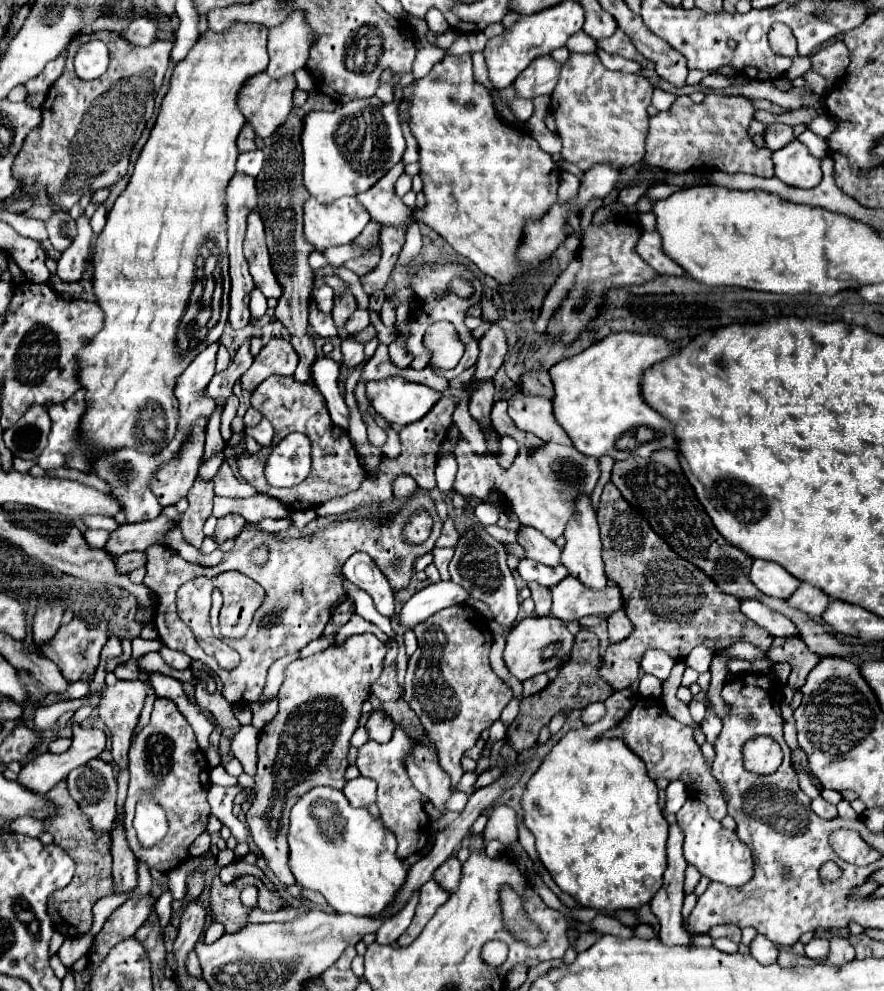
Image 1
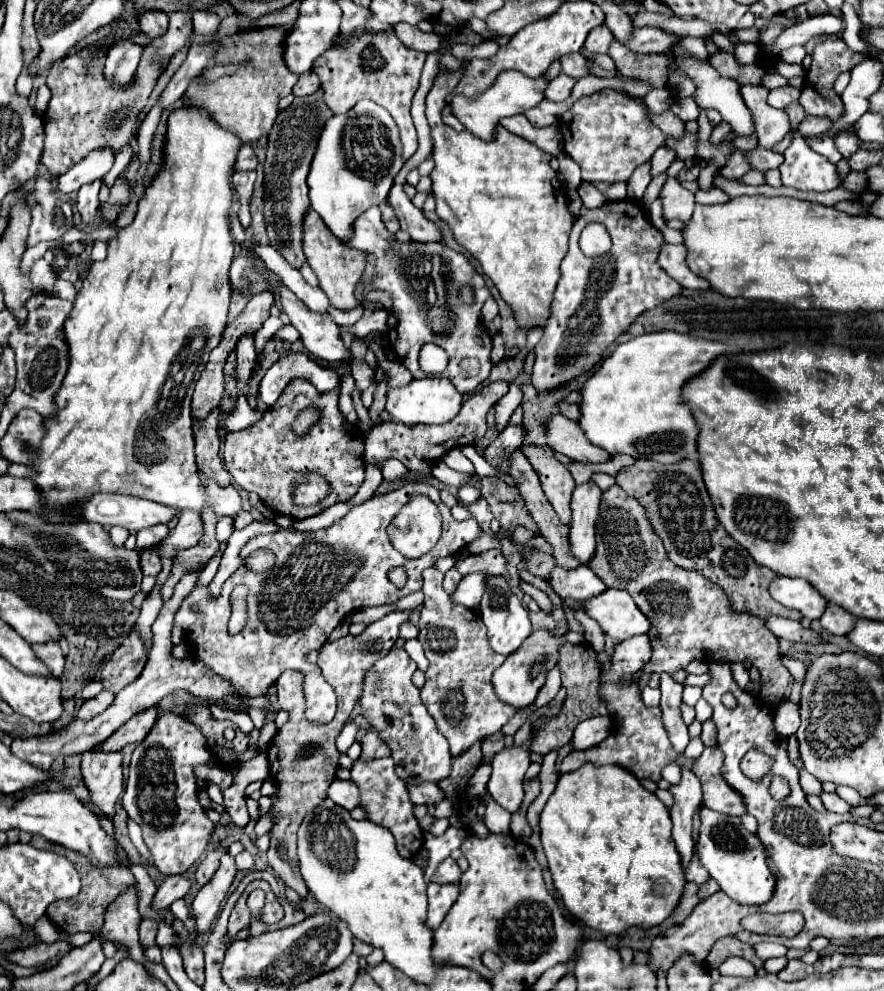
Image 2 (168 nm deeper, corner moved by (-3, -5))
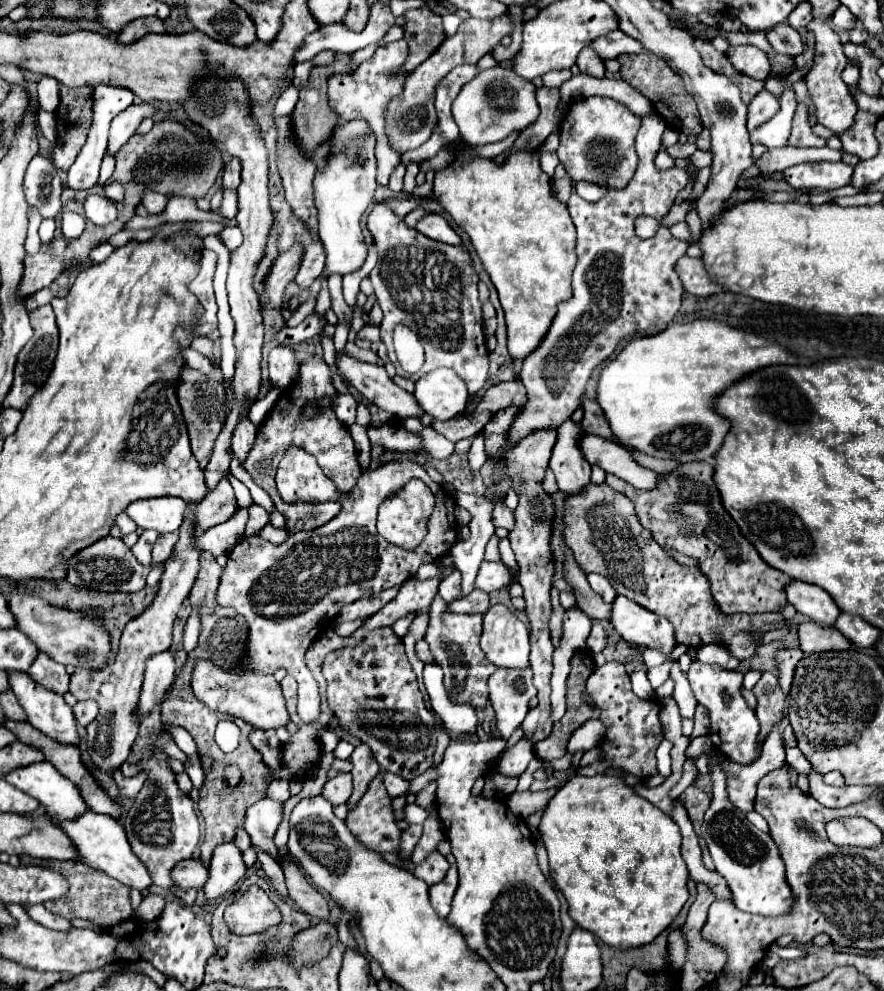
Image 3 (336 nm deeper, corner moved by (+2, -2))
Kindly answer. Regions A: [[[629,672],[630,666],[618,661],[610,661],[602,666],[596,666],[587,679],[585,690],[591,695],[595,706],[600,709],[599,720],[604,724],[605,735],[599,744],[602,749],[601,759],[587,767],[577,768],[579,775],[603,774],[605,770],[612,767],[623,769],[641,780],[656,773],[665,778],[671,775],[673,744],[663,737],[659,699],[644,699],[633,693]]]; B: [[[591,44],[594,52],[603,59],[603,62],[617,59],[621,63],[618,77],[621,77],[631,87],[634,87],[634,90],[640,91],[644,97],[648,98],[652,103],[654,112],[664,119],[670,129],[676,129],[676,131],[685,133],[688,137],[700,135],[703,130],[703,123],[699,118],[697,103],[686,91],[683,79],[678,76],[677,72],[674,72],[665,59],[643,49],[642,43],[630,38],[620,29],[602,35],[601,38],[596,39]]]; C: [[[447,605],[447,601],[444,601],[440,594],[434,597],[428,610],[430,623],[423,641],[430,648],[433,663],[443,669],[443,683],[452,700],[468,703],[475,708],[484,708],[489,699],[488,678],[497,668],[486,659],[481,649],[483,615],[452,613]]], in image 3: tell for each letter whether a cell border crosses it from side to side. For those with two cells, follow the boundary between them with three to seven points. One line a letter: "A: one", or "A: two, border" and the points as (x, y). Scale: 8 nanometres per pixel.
A: two, border (664, 737), (654, 751), (658, 773)
B: two, border (643, 50), (636, 53), (622, 54), (617, 59)
C: one

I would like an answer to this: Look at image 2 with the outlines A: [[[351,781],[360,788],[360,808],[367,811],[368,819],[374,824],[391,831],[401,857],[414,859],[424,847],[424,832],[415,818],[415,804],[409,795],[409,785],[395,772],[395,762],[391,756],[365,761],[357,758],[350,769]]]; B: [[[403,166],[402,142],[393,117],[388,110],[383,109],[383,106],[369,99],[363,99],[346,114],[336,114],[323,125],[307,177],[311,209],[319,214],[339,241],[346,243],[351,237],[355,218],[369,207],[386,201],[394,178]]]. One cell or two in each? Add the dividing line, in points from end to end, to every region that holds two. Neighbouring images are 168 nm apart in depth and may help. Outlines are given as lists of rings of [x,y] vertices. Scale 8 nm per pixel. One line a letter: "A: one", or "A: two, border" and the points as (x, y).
A: one
B: one

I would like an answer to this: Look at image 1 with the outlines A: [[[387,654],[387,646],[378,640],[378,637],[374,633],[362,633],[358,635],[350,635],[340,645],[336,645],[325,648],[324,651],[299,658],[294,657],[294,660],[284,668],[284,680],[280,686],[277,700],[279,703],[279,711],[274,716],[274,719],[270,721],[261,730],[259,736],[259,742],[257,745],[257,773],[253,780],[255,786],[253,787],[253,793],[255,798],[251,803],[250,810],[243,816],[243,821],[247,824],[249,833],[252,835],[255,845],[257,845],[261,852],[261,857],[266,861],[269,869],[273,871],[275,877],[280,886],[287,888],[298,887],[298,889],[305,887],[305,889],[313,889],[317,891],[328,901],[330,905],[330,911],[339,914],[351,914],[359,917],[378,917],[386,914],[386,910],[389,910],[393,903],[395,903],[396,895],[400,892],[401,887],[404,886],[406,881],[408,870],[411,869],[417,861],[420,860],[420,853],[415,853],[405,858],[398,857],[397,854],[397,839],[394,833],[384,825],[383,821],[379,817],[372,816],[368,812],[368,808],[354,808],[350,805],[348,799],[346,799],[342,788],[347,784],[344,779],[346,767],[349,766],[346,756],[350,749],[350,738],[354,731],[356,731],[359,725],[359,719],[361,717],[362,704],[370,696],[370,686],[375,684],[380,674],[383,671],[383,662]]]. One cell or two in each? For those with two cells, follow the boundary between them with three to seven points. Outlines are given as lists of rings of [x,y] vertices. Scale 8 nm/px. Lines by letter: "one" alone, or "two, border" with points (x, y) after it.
A: two, border (341, 790), (324, 785), (316, 786), (291, 807), (287, 834), (288, 865), (296, 886)

